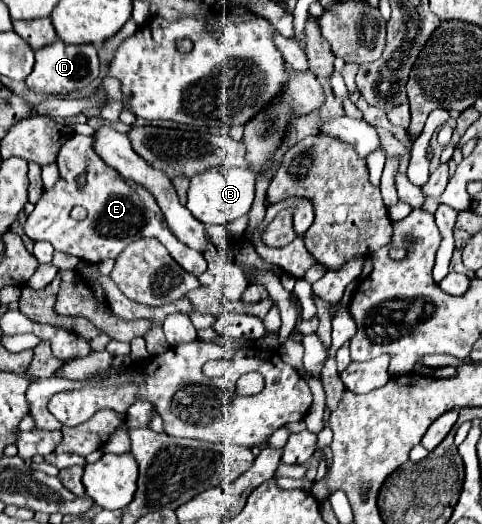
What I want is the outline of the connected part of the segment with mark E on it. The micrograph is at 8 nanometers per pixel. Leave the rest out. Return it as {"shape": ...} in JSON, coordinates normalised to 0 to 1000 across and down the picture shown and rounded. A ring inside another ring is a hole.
{"shape":[[[156,258],[147,261],[122,288],[118,319],[122,345],[110,361],[89,365],[85,380],[73,387],[73,399],[56,410],[48,429],[48,445],[64,460],[102,460],[114,479],[131,479],[164,490],[176,502],[210,502],[218,494],[243,494],[247,483],[276,460],[322,452],[330,456],[351,487],[392,521],[417,525],[429,513],[429,498],[417,479],[405,479],[380,464],[351,441],[342,414],[322,387],[322,380],[288,353],[259,345],[234,319],[226,319],[193,284],[193,261]],[[180,334],[180,349],[172,357],[160,353],[160,338]],[[156,391],[180,399],[180,418],[147,422],[143,406]]]}

